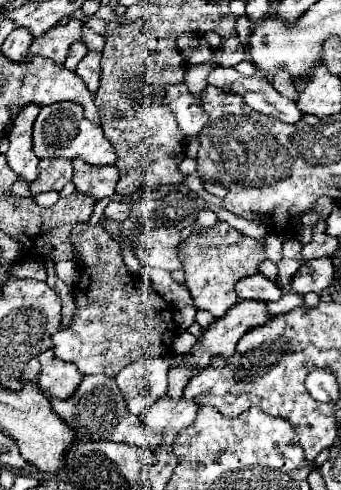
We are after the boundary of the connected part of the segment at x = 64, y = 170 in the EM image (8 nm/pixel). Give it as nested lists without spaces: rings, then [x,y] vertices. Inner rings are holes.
[[[40,159],[40,175],[28,187],[32,195],[44,193],[44,191],[60,191],[70,179],[72,179],[72,161]]]

